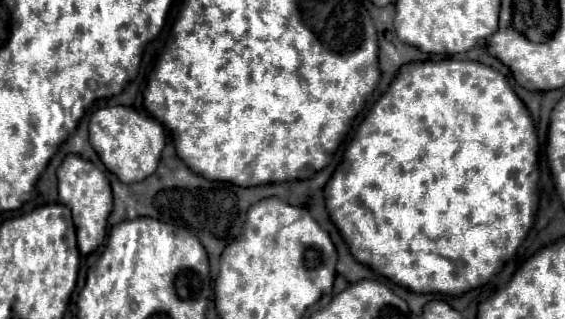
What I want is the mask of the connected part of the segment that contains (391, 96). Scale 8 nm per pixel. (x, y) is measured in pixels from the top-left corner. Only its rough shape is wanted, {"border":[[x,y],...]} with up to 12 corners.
{"border":[[405,63],[327,181],[353,257],[485,285],[537,211],[499,71]]}

